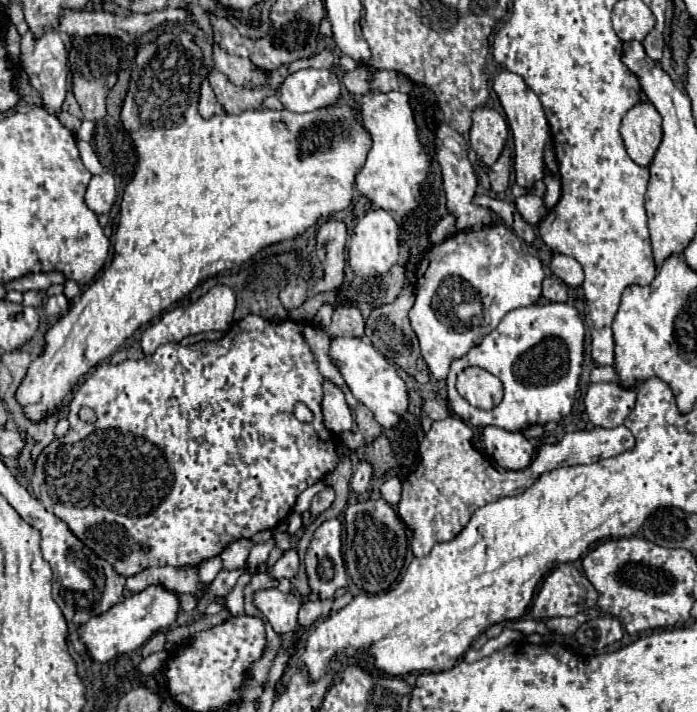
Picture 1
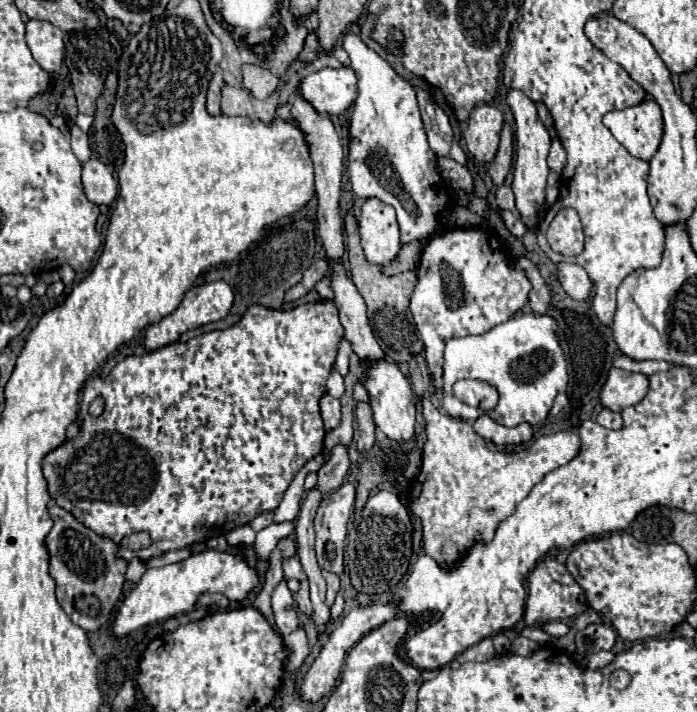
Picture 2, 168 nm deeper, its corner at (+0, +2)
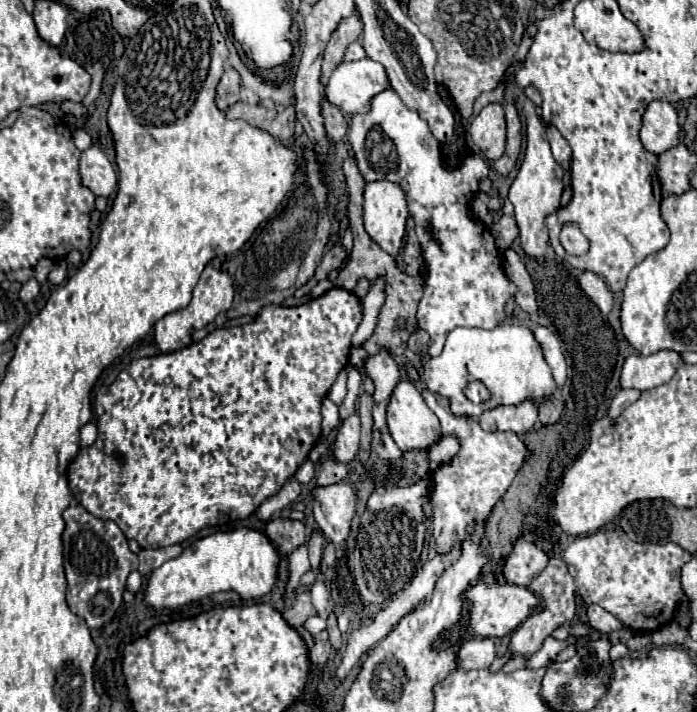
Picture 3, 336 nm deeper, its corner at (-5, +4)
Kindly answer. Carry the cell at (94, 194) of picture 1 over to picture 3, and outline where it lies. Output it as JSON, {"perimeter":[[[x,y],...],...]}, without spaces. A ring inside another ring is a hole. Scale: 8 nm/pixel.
{"perimeter":[[[95,145],[81,153],[79,171],[83,185],[89,187],[97,197],[109,197],[117,189],[117,175],[113,171],[113,165]]]}

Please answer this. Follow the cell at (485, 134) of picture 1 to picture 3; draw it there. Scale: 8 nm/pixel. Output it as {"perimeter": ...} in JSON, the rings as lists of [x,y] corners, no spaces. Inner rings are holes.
{"perimeter":[[[489,103],[487,107],[483,107],[483,111],[471,121],[469,135],[487,159],[497,161],[505,151],[503,107],[499,103]]]}

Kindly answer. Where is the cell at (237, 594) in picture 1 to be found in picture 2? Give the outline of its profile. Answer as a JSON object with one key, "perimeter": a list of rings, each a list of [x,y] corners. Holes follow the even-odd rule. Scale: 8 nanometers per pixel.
{"perimeter":[[[292,521],[272,523],[272,525],[264,527],[264,529],[256,535],[256,543],[254,543],[256,555],[258,555],[260,559],[268,559],[270,551],[276,547],[276,543],[278,543],[282,537],[288,537],[292,531],[294,531],[294,523],[292,523]]]}

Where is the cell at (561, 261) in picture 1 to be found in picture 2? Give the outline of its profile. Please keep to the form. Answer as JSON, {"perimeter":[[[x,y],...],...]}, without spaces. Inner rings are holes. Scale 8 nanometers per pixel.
{"perimeter":[[[560,263],[558,279],[560,279],[564,291],[576,301],[584,301],[592,295],[594,285],[592,285],[590,277],[586,275],[586,271],[576,263]]]}

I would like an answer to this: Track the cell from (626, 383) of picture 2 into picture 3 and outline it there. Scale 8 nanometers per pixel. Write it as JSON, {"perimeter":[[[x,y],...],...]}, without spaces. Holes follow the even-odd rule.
{"perimeter":[[[659,351],[653,355],[629,355],[621,371],[621,389],[649,391],[667,383],[681,363],[681,355],[675,351]]]}

